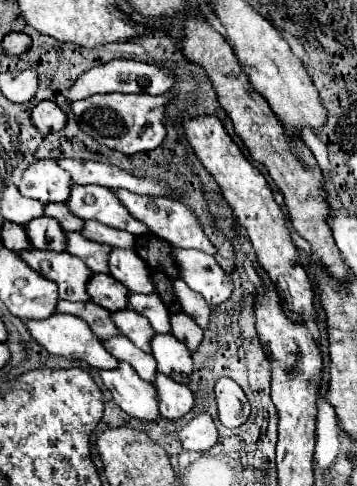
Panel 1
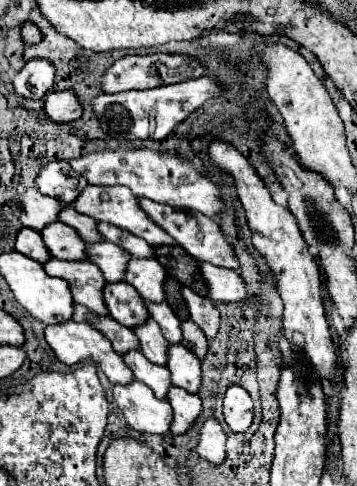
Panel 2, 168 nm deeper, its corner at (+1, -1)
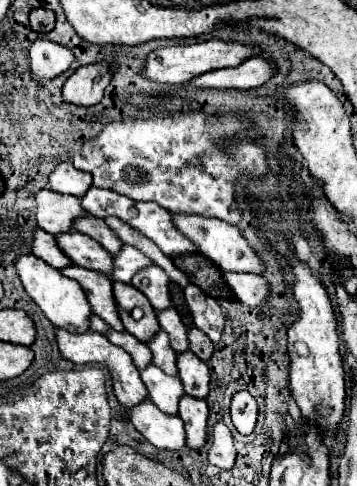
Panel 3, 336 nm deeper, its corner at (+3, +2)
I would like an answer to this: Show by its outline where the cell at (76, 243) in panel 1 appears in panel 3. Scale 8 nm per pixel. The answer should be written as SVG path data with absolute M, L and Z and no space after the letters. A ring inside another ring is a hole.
M122 245L122 249L112 255L112 275L110 279L112 281L122 281L122 283L130 283L132 275L144 267L148 267L152 261L142 253L138 251L136 247L130 247L130 245Z

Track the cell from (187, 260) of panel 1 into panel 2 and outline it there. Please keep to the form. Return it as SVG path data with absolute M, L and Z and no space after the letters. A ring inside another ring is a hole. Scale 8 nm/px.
M202 262L200 270L202 270L202 276L208 284L210 300L214 300L214 302L220 302L220 300L222 302L240 302L240 300L248 298L244 278L236 270L220 268L220 266L214 266L208 262Z

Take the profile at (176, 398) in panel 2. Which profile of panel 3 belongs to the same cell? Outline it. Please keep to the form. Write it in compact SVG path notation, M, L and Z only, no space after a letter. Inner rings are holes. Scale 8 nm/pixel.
M184 395L180 399L178 417L184 421L186 429L186 445L198 449L206 441L206 419L208 419L208 405L204 399L192 399Z

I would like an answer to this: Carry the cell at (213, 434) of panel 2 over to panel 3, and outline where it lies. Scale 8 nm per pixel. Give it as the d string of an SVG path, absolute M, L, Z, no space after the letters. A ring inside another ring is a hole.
M218 421L212 431L212 445L208 451L208 463L220 467L220 469L232 469L236 459L236 449L232 445L232 433L230 429Z

